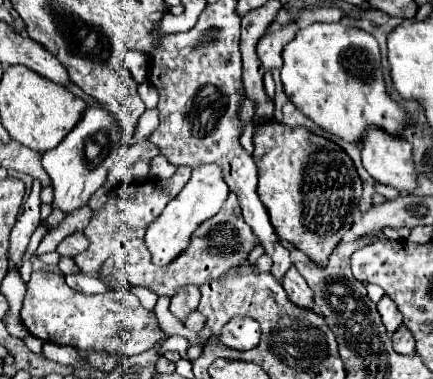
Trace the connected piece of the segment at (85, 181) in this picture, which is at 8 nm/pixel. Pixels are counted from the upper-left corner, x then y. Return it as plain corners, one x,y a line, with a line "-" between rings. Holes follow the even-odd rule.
100,104
98,106
88,106
84,110
82,120
76,124
76,128
52,150
44,152
42,156
42,166
46,174
52,180
52,190
54,190
54,200
52,208
62,210
66,216
76,212
78,208
86,206
90,196
106,182
108,170
114,164
114,152
120,148
122,138
118,130
118,122
114,120
112,114
108,114
-
106,134
108,144
102,146
96,136

